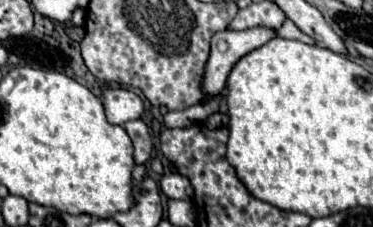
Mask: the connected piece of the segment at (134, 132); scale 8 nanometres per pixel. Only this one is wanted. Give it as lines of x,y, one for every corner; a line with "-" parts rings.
143,120
125,122
123,128
133,142
135,164
145,164
151,158
151,152
153,152
153,142
151,142
151,136
149,136
149,130
147,130
145,122

